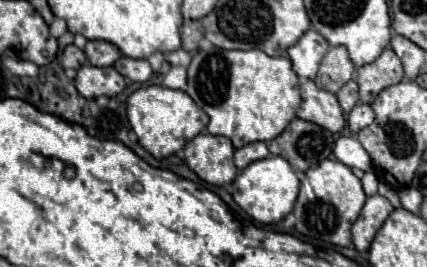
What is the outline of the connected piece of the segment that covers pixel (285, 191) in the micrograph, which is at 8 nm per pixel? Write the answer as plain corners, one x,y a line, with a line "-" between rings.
280,156
262,158
248,164
236,176
232,198
254,220
262,224
274,224
274,222
280,222
288,212
292,212
298,196
298,186
301,186
300,179
304,178
306,178
306,172
297,171
292,166
288,166
286,158
280,158

